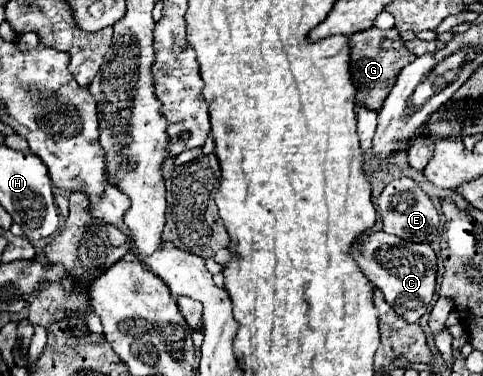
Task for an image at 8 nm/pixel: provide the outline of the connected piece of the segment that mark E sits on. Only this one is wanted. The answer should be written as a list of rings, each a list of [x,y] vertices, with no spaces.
[[[409,177],[393,179],[379,197],[379,217],[385,233],[393,233],[399,239],[413,243],[431,243],[439,231],[439,213],[433,201],[419,189],[419,185]]]

